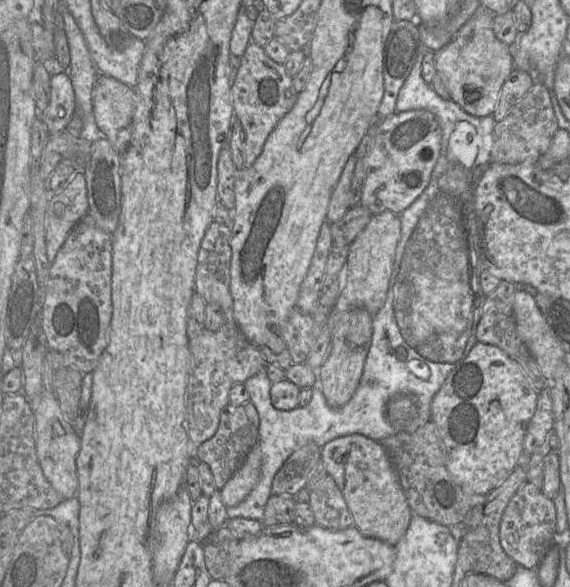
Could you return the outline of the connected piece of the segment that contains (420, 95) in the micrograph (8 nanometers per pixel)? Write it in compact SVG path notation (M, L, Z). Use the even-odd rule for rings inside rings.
M420 44L416 62L402 86L396 112L424 109L432 112L439 123L442 142L439 158L433 169L430 182L423 193L401 214L401 238L397 245L393 271L385 305L373 316L371 346L364 364L363 374L351 399L339 409L331 408L319 386L313 387L308 405L292 410L276 409L271 401L273 384L266 369L248 378L245 388L257 409L260 425L258 443L262 452L261 474L250 494L237 506L226 507L228 520L242 517L263 521L265 506L272 495L272 482L289 456L309 442L322 448L329 441L352 434L361 434L380 441L398 433L413 433L431 419L431 403L444 384L448 374L458 366L476 344L476 330L481 318L486 295L480 286L480 274L485 270L481 261L479 236L474 212L474 189L488 169L491 161L493 131L496 121L493 116L475 117L465 112L452 100L441 98L422 78L422 63L430 50ZM410 360L420 360L430 370L427 379L415 376L408 369Z

